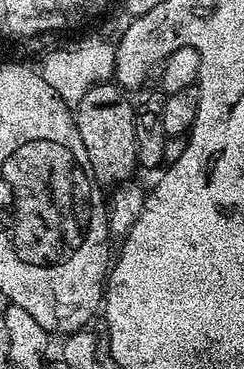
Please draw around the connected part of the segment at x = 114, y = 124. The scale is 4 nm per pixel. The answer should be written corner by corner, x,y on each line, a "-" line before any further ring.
117,82
95,83
92,89
76,105
73,112
74,124
80,133
80,141
88,149
88,161
92,161
92,173
103,185
121,185
135,178
134,171
139,170
136,153
136,125
134,124
135,104
130,104
131,97

